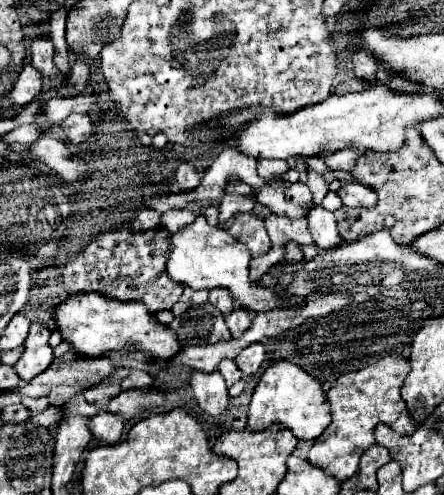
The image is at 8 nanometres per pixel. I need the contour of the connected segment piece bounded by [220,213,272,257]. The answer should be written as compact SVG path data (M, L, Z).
M238 213L220 227L230 235L234 235L236 239L240 239L252 251L252 257L264 255L272 249L264 221L258 219L254 213Z

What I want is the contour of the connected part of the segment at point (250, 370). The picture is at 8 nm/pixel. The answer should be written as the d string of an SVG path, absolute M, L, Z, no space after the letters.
M254 343L254 345L246 347L246 349L242 349L242 353L234 361L236 361L238 369L244 371L244 375L254 375L262 365L264 355L266 355L264 345L262 343Z

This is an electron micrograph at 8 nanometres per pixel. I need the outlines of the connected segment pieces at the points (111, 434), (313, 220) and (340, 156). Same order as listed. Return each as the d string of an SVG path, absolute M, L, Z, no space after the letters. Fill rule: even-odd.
M108 411L94 415L90 419L90 423L88 423L90 431L94 433L94 437L100 439L100 441L104 441L104 443L116 443L116 441L120 441L120 437L124 433L124 425L126 425L124 419L120 419L118 415L112 415Z
M314 207L308 211L308 223L310 223L310 233L320 249L330 249L340 243L344 243L338 227L334 213L326 211L324 207Z
M344 149L344 151L336 151L332 153L332 157L328 155L324 161L330 169L342 169L342 171L352 171L352 167L356 167L356 159L360 157L358 151L352 149Z

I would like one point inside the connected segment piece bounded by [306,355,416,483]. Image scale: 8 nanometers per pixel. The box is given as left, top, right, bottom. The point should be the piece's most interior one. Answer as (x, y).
(358, 401)

